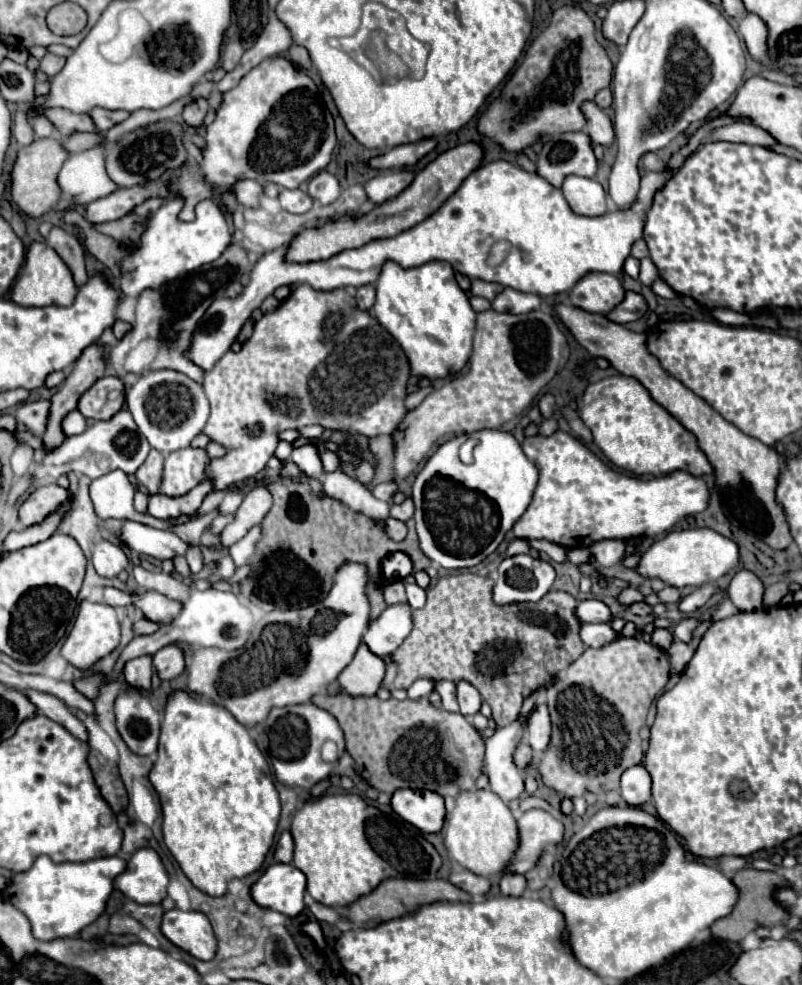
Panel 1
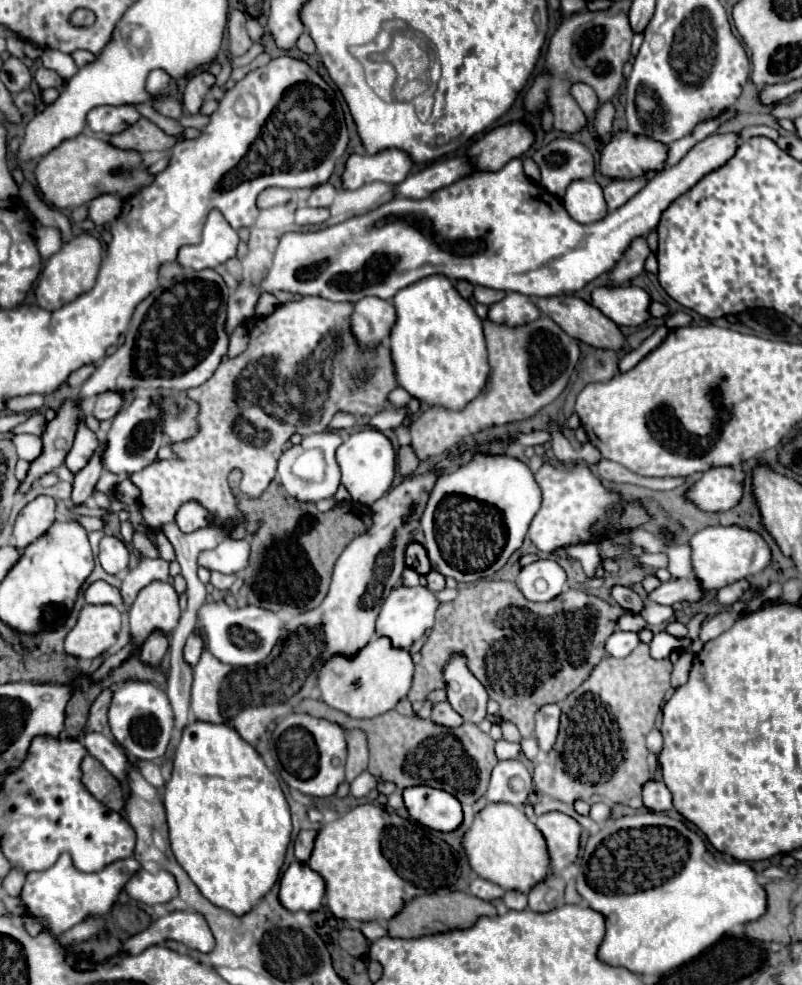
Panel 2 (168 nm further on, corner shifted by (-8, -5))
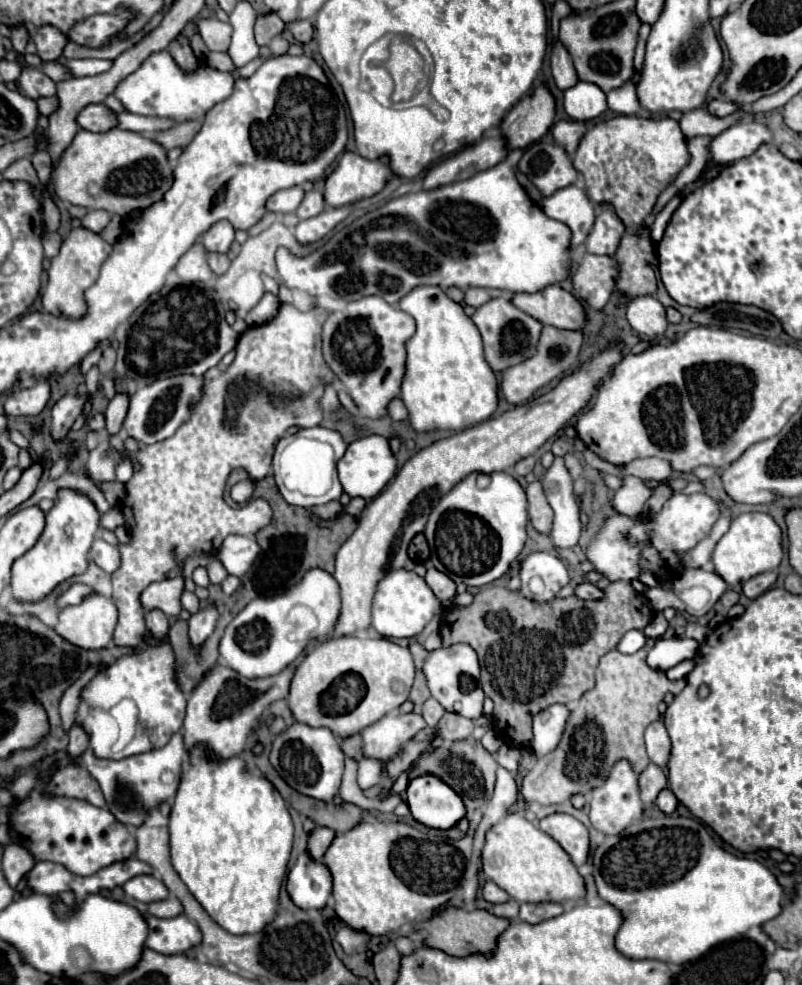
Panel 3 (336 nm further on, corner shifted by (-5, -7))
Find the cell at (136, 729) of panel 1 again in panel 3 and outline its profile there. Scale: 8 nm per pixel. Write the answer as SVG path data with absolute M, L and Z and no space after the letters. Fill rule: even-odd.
M164 640L160 646L142 646L138 654L118 658L112 666L108 666L104 672L98 672L88 682L80 696L78 722L86 728L90 746L98 758L120 760L162 748L170 740L170 736L182 728L186 696L180 692L174 674L174 654ZM124 698L134 700L138 708L138 728L134 738L122 752L112 752L112 746L116 742L116 720L110 716L110 708Z

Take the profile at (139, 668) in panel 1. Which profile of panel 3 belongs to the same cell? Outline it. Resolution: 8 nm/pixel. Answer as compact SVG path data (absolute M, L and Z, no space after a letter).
M152 610L146 614L146 630L150 636L156 636L156 638L164 638L168 634L168 618L164 612L158 612L158 610Z

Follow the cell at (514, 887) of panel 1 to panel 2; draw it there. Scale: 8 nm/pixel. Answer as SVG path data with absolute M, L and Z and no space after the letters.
M515 890L505 892L503 902L505 902L505 906L507 906L509 910L525 910L525 908L527 908L527 896L521 894L521 892L515 892Z

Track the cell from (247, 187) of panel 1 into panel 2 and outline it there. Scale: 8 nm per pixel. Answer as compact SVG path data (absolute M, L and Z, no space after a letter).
M267 188L259 194L257 198L257 208L271 208L271 206L279 206L279 204L287 204L293 198L291 190L285 188Z

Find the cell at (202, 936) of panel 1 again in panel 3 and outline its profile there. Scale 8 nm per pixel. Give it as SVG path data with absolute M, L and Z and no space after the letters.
M184 914L176 918L154 918L148 916L148 938L146 948L152 948L162 954L182 954L192 946L200 946L202 932L194 924L194 920L186 918Z

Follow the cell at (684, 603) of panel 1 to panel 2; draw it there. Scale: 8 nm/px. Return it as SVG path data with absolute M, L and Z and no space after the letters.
M749 580L733 582L733 584L729 584L729 586L725 586L725 588L721 588L721 590L717 592L717 602L731 606L733 602L737 602L737 600L739 600L745 592L749 592L749 590L751 590L751 582L749 582Z

